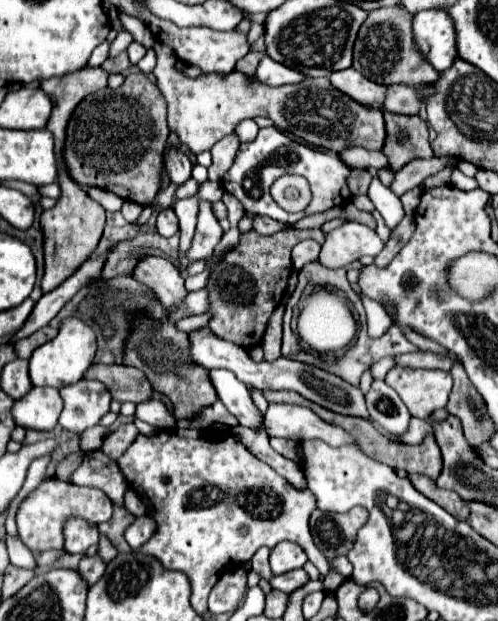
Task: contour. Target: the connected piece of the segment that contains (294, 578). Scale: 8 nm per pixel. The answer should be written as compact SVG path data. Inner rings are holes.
M298 568L298 570L290 570L286 574L280 574L280 576L272 576L270 586L272 586L272 590L290 594L290 592L298 590L300 586L304 586L306 582L308 582L308 574L302 568Z

